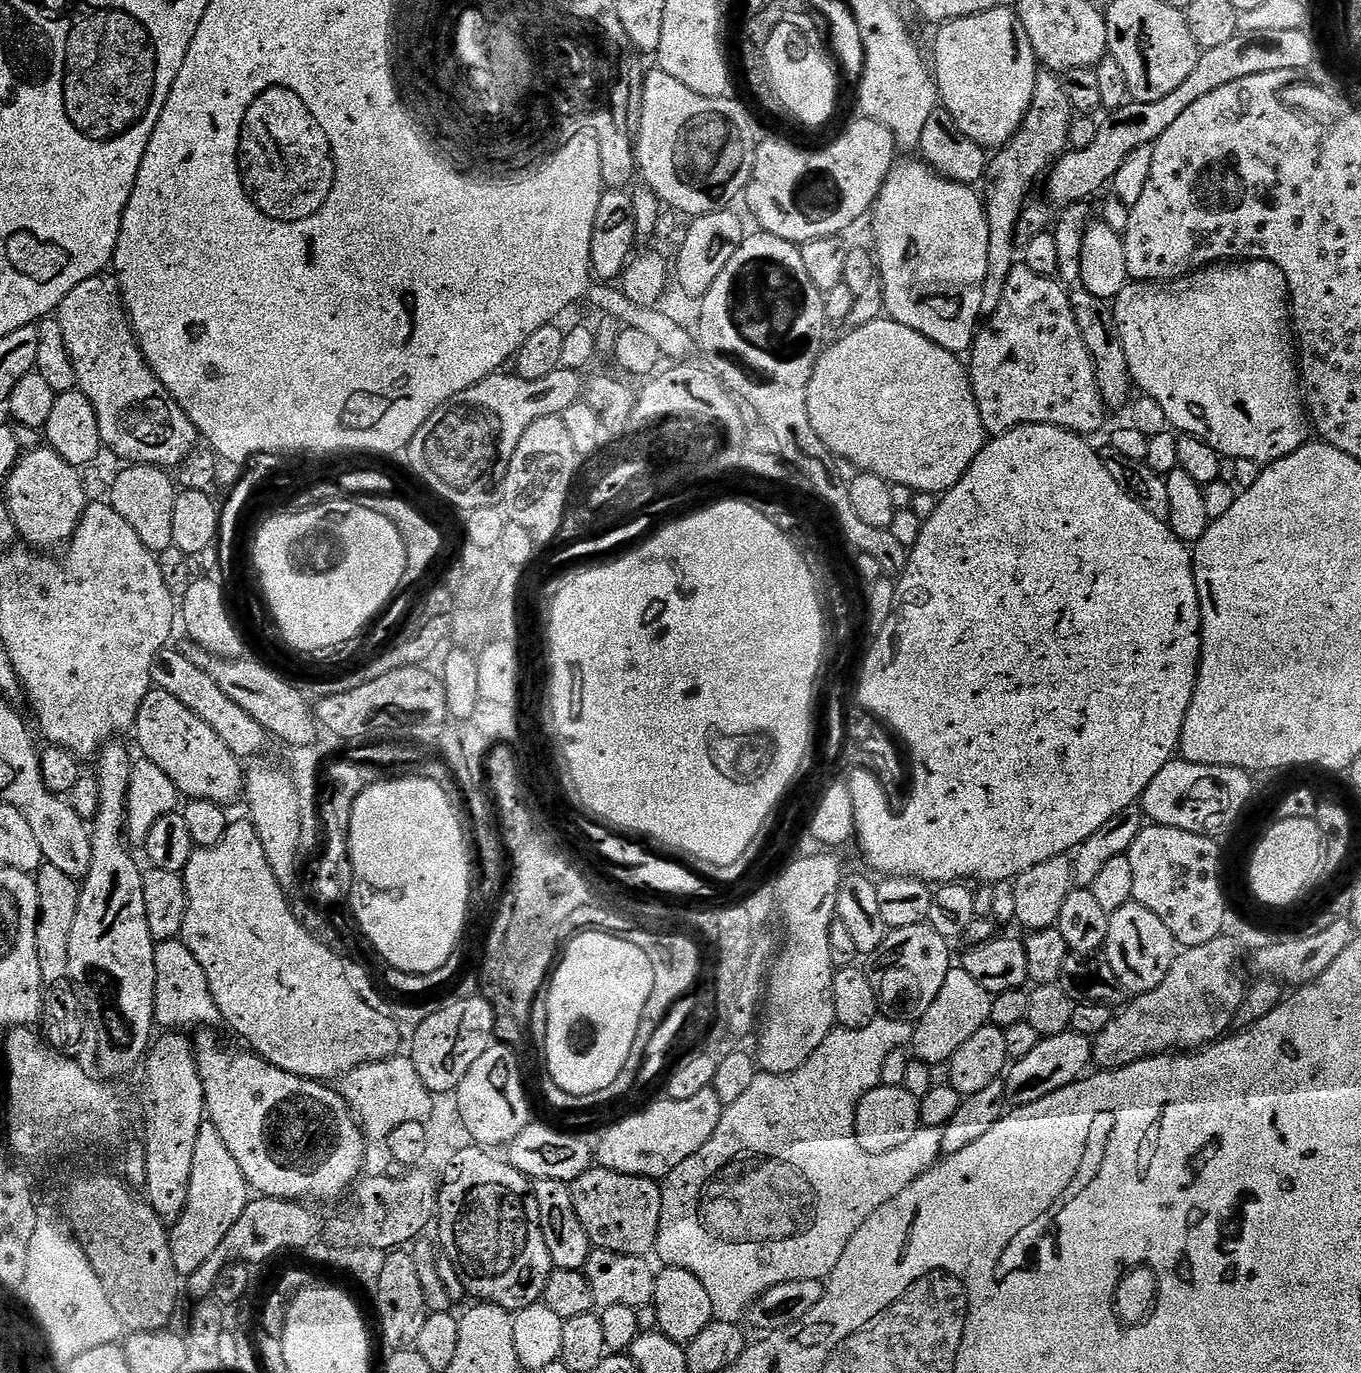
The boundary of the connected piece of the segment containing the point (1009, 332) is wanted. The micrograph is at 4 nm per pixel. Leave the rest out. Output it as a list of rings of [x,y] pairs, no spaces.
[[[1023,262],[1017,263],[1015,268],[1010,270],[1010,278],[1006,278],[1006,290],[1002,294],[1002,302],[993,316],[987,317],[988,332],[977,331],[976,338],[972,342],[970,357],[970,379],[972,382],[972,393],[978,406],[978,414],[984,423],[985,433],[992,436],[1001,436],[1004,432],[1009,432],[1012,428],[1017,428],[1023,424],[1053,424],[1056,428],[1064,428],[1068,432],[1077,434],[1089,434],[1096,432],[1104,424],[1104,412],[1106,405],[1100,396],[1098,382],[1096,381],[1096,367],[1092,365],[1092,360],[1088,356],[1086,346],[1082,342],[1082,334],[1078,330],[1078,322],[1074,318],[1072,301],[1065,285],[1059,279],[1050,276],[1039,276],[1034,274]]]

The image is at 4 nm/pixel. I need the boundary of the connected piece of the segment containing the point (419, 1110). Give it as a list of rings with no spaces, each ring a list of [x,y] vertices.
[[[397,1054],[389,1059],[379,1060],[377,1064],[364,1064],[361,1068],[355,1068],[354,1071],[343,1077],[343,1084],[344,1101],[348,1103],[349,1109],[354,1113],[369,1141],[387,1141],[388,1136],[394,1134],[394,1130],[398,1130],[398,1126],[403,1126],[405,1122],[427,1121],[431,1114],[433,1093],[429,1092],[428,1087],[422,1082],[422,1078],[418,1078],[418,1070],[407,1055]]]

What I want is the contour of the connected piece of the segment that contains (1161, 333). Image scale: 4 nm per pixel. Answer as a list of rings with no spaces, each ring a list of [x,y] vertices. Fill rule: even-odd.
[[[1245,260],[1243,262],[1217,262],[1205,266],[1189,275],[1181,276],[1178,280],[1167,282],[1130,282],[1116,295],[1114,301],[1116,321],[1120,337],[1126,350],[1126,362],[1130,366],[1132,383],[1143,395],[1154,398],[1162,406],[1169,425],[1177,433],[1191,434],[1199,440],[1211,443],[1215,452],[1234,459],[1252,459],[1258,465],[1267,466],[1274,460],[1281,460],[1294,450],[1309,443],[1310,417],[1306,411],[1306,401],[1298,391],[1298,356],[1294,351],[1294,325],[1290,319],[1290,297],[1288,283],[1274,266],[1265,260]]]

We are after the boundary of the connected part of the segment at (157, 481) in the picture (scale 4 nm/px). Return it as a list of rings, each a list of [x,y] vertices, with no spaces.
[[[137,464],[124,466],[112,484],[110,503],[114,511],[122,514],[126,522],[138,534],[138,538],[153,554],[161,554],[173,547],[174,538],[174,502],[178,495],[178,484],[172,480],[163,468],[155,468],[153,464]]]

